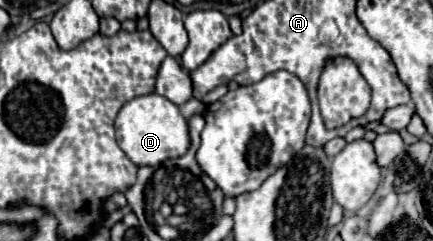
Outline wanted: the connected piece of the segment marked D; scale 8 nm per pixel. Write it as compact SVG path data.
M150 93L150 95L134 97L120 109L114 125L116 125L116 139L120 149L138 167L144 165L154 167L156 163L162 163L166 159L176 159L184 155L184 151L188 151L188 143L190 143L188 123L182 117L178 105L164 99L162 95Z

